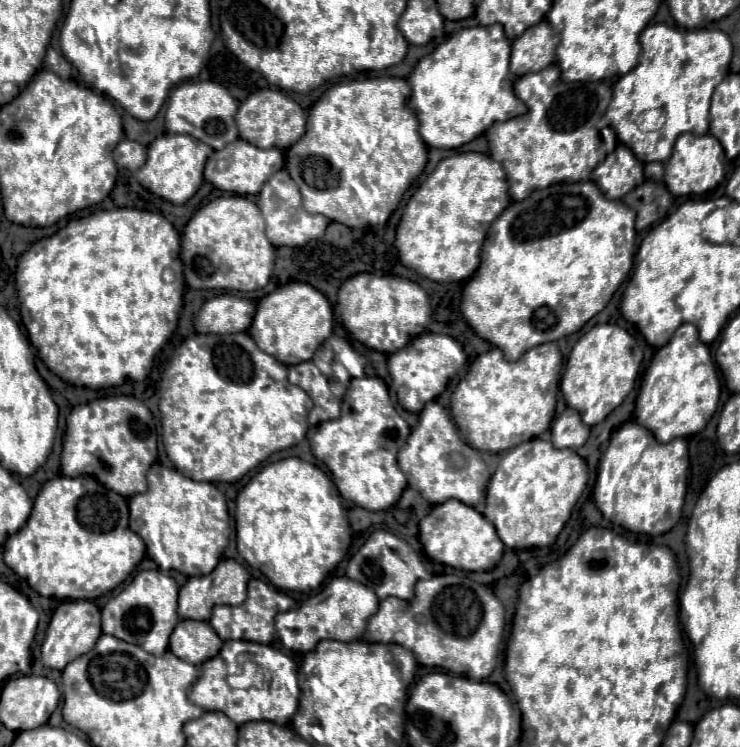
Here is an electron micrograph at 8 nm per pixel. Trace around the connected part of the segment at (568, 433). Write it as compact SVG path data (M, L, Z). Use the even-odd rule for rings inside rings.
M567 407L551 425L551 443L557 449L579 449L589 437L589 427L583 425L579 413Z

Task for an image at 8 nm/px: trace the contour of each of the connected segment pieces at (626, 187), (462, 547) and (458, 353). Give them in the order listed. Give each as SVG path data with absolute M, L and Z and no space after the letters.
M619 145L601 165L595 167L593 181L607 199L621 199L645 181L643 163L631 153L631 149Z
M445 501L443 505L433 507L433 511L419 523L419 541L431 559L463 571L489 571L503 555L503 543L499 541L495 527L461 501Z
M423 333L411 341L411 345L395 351L387 359L387 369L395 385L397 401L403 409L411 413L419 413L425 403L437 399L447 383L457 375L457 371L465 365L467 355L457 339L441 333Z

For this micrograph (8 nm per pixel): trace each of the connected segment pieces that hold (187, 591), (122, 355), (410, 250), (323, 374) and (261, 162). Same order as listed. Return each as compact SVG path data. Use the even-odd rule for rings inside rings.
M221 559L219 565L207 577L189 577L187 583L179 589L179 617L181 619L199 619L209 621L213 605L241 605L247 597L249 573L235 559Z
M119 207L119 209L109 209L109 211L95 211L87 217L73 219L69 221L63 229L59 229L55 235L45 237L37 243L33 243L17 263L17 275L15 275L15 287L17 287L17 297L21 303L21 321L27 329L31 345L37 349L37 355L41 361L63 381L79 387L89 387L89 389L103 389L103 387L117 387L123 385L125 381L143 381L153 365L155 355L161 351L161 347L167 343L167 339L173 335L179 319L179 311L183 305L183 294L185 281L183 276L183 265L179 261L180 234L179 232L161 215L153 211L141 211L141 209L129 209L129 207ZM165 269L173 273L173 279L167 281L163 277Z
M467 151L439 161L435 171L427 175L427 179L419 185L419 189L413 193L413 197L405 205L403 217L397 225L395 247L399 251L401 263L405 267L415 269L419 275L431 281L439 281L439 283L467 281L479 267L479 253L481 253L481 245L489 225L511 203L507 189L509 185L507 185L503 167L483 153Z
M329 337L319 349L322 351L324 361L318 360L317 366L313 365L311 361L305 361L305 363L299 363L299 365L291 365L289 367L289 381L293 385L299 385L303 391L307 391L315 407L311 409L309 413L309 423L311 425L317 425L317 423L323 423L323 421L329 421L329 419L336 419L341 413L341 401L351 379L359 377L351 377L351 373L345 369L345 365L341 361L335 359L335 353L333 353L333 347L327 343L331 337Z
M243 139L233 141L227 149L215 151L205 165L205 179L217 189L235 193L235 195L257 195L271 175L275 175L285 165L285 155L279 149L259 149Z

